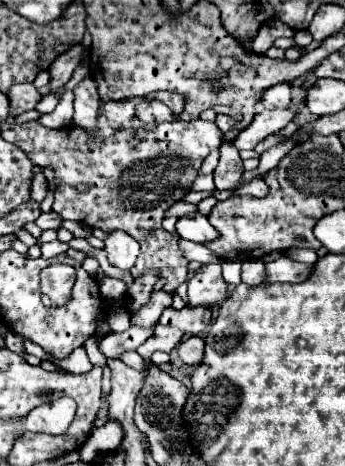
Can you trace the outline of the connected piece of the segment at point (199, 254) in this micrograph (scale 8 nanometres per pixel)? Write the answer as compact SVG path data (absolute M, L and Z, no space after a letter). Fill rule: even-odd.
M179 238L179 250L183 252L183 256L185 256L187 260L197 260L197 262L201 262L201 264L217 260L217 258L213 258L213 254L211 254L209 250L205 250L203 244L187 242L187 240L183 240L183 238Z

